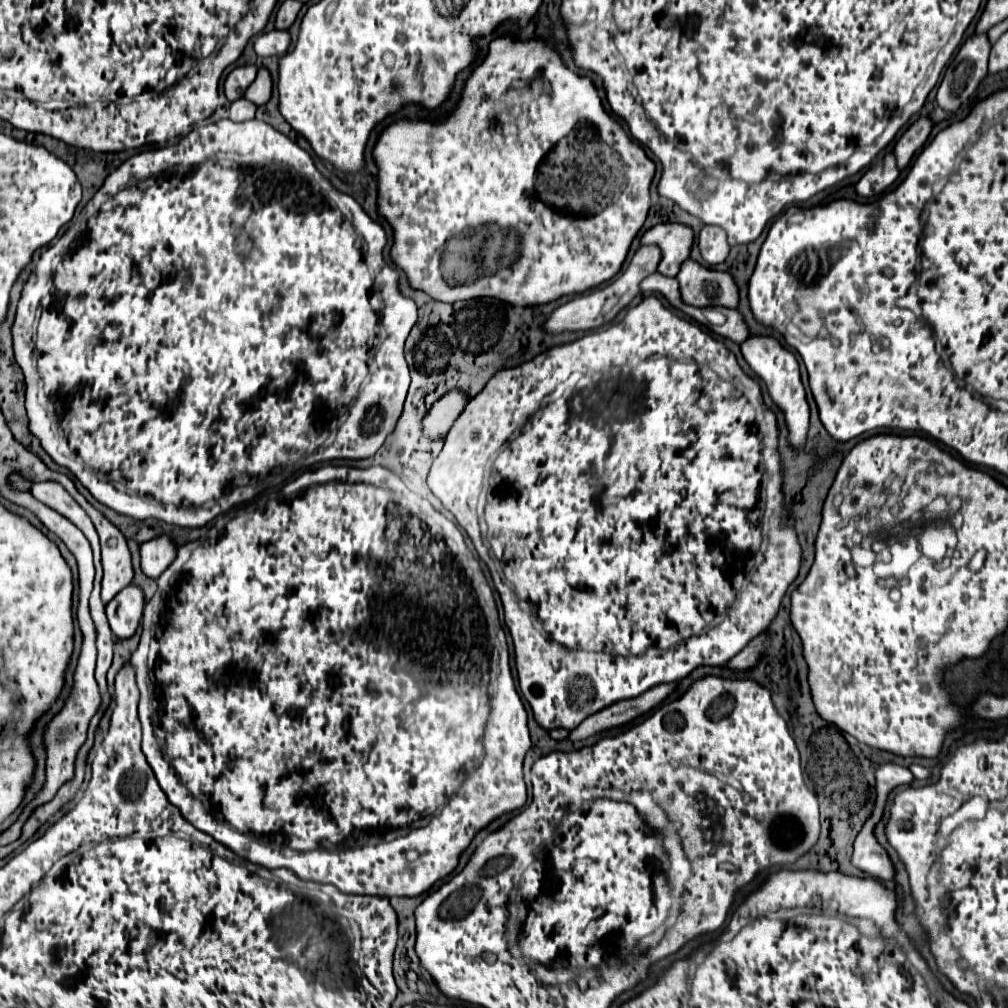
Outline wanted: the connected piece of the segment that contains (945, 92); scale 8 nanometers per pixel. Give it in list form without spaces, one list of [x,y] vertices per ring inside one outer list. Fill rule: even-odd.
[[[972,35],[948,63],[944,79],[938,87],[938,105],[946,111],[956,111],[978,87],[988,73],[988,35]]]

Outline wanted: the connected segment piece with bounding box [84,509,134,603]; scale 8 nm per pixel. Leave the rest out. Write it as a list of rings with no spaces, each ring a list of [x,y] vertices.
[[[84,509],[88,517],[92,519],[100,543],[102,543],[102,565],[104,565],[104,579],[102,579],[102,601],[108,603],[130,585],[134,571],[130,561],[130,551],[126,545],[126,537],[120,533],[118,527],[114,527],[104,515],[96,509]]]

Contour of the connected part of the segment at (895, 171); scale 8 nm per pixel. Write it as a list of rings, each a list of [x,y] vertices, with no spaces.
[[[886,153],[884,159],[876,161],[858,181],[856,191],[862,197],[874,197],[884,193],[900,175],[900,169],[896,167],[896,157],[894,153]]]

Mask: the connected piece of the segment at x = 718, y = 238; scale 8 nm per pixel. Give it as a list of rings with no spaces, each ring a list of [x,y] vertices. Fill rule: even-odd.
[[[706,225],[700,231],[698,245],[700,245],[700,253],[702,253],[704,261],[710,265],[722,263],[730,253],[730,247],[728,247],[728,241],[726,241],[722,227],[708,227]]]

